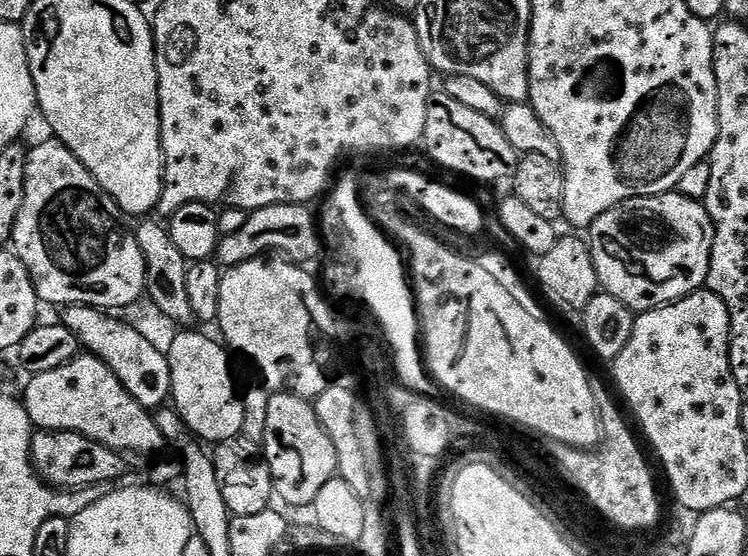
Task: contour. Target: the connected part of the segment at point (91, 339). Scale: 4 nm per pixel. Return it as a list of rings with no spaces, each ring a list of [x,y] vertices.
[[[70,304],[63,309],[62,323],[72,331],[80,340],[81,349],[87,350],[96,356],[126,386],[126,390],[143,408],[155,410],[165,407],[172,394],[172,379],[168,357],[160,352],[139,332],[120,320],[115,320],[115,315],[99,308],[91,308],[88,304]]]

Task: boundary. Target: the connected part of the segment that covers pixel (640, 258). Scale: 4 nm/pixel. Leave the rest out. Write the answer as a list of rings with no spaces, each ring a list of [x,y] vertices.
[[[679,190],[616,204],[588,227],[586,243],[601,289],[618,298],[633,314],[673,304],[708,283],[710,214],[701,201],[686,198]]]

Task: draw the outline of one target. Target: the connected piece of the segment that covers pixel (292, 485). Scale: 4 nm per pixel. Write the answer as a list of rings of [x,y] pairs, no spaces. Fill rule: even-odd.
[[[273,392],[270,395],[270,406],[266,413],[266,430],[262,443],[262,459],[268,464],[272,475],[272,491],[275,499],[289,504],[292,508],[305,508],[313,504],[322,491],[322,486],[330,482],[338,472],[338,458],[334,450],[334,442],[330,442],[330,434],[318,422],[316,405],[307,396],[299,396],[293,392]]]

